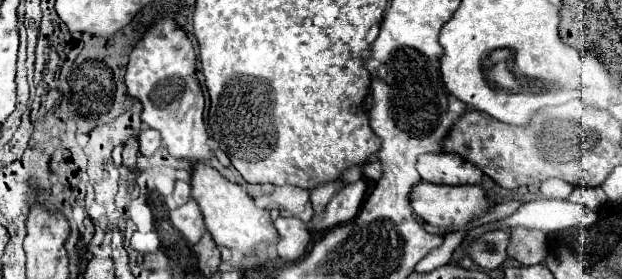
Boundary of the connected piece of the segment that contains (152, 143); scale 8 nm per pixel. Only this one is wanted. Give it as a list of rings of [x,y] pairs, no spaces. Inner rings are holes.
[[[145,130],[145,132],[139,134],[139,142],[141,142],[139,152],[149,158],[149,156],[153,156],[155,150],[161,146],[161,134],[159,134],[157,130]]]

